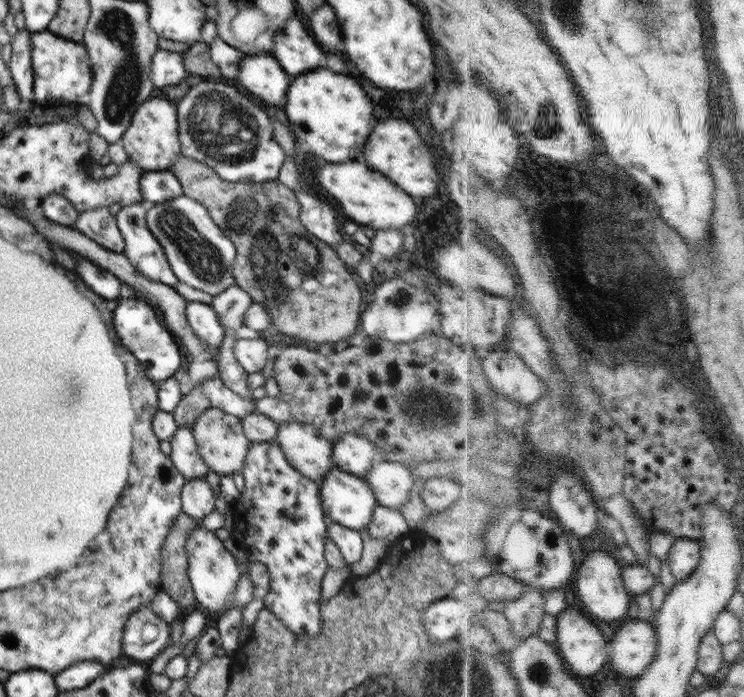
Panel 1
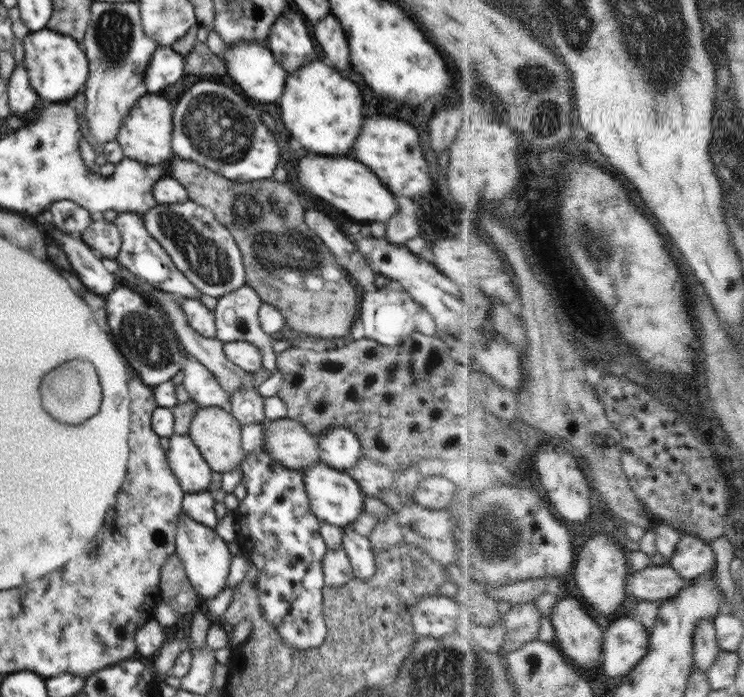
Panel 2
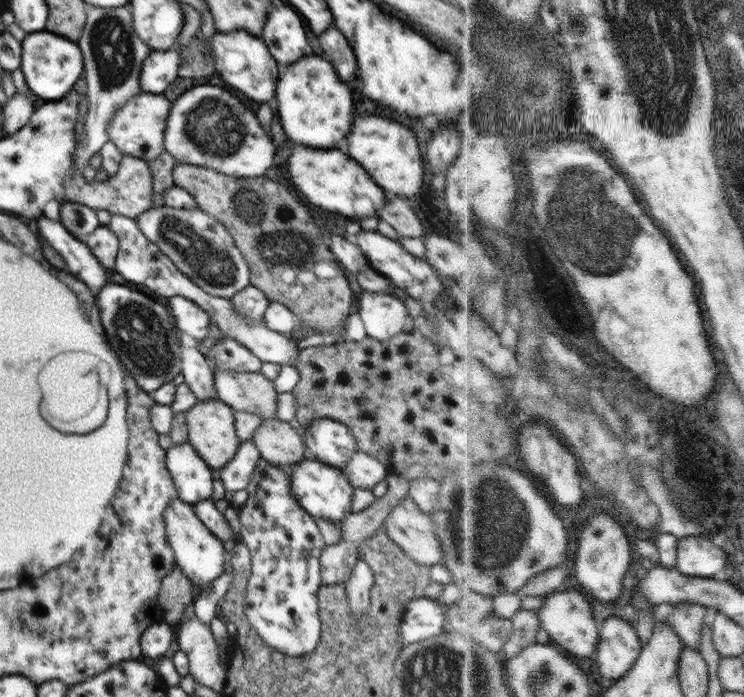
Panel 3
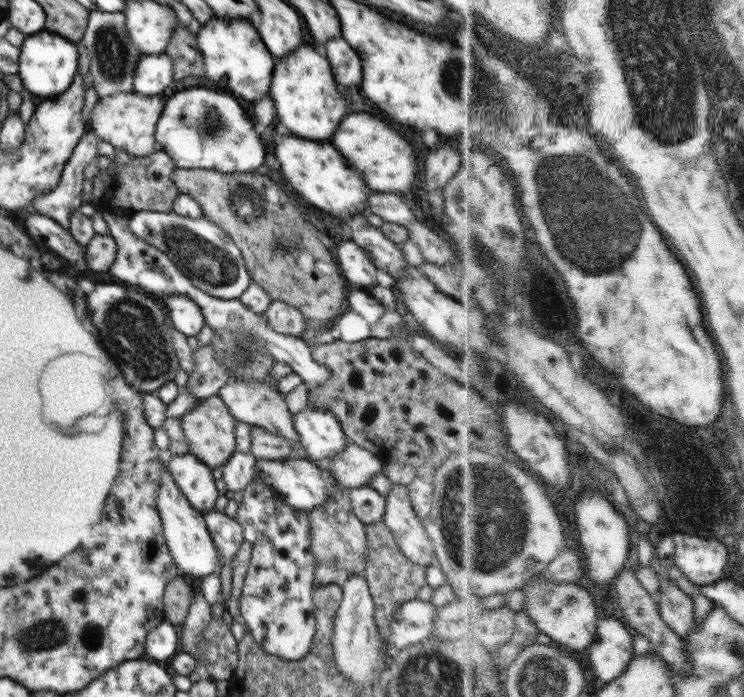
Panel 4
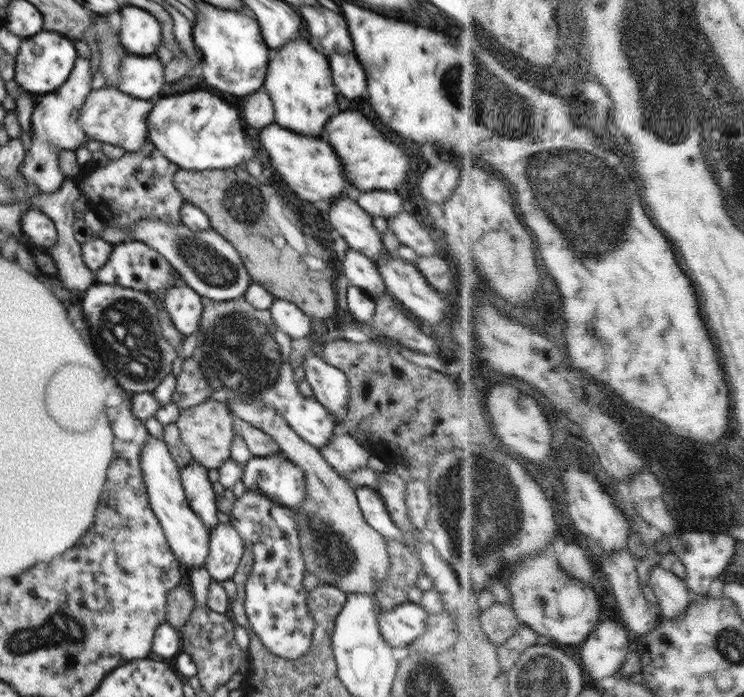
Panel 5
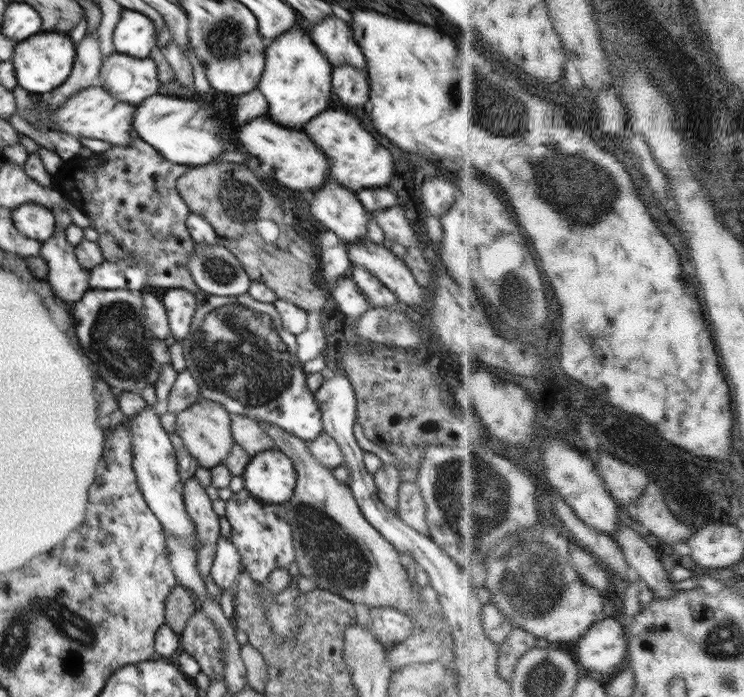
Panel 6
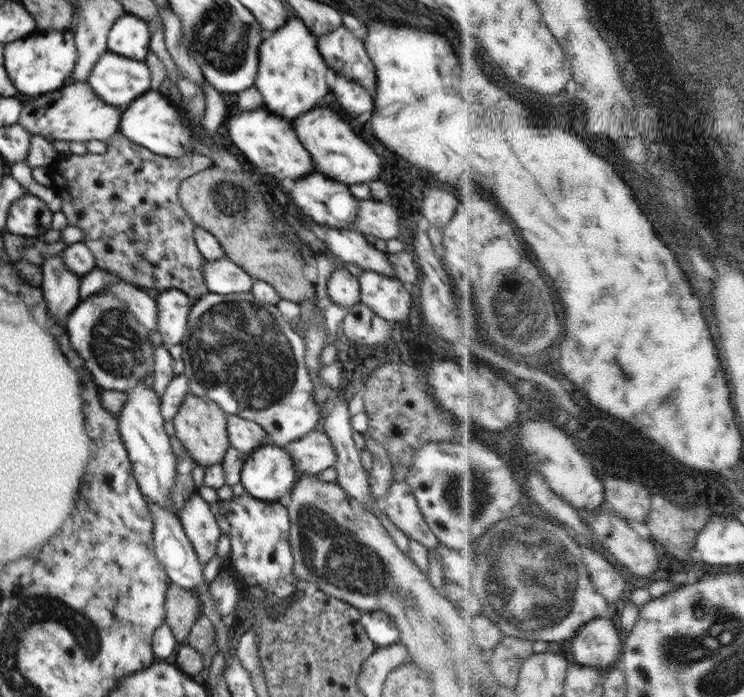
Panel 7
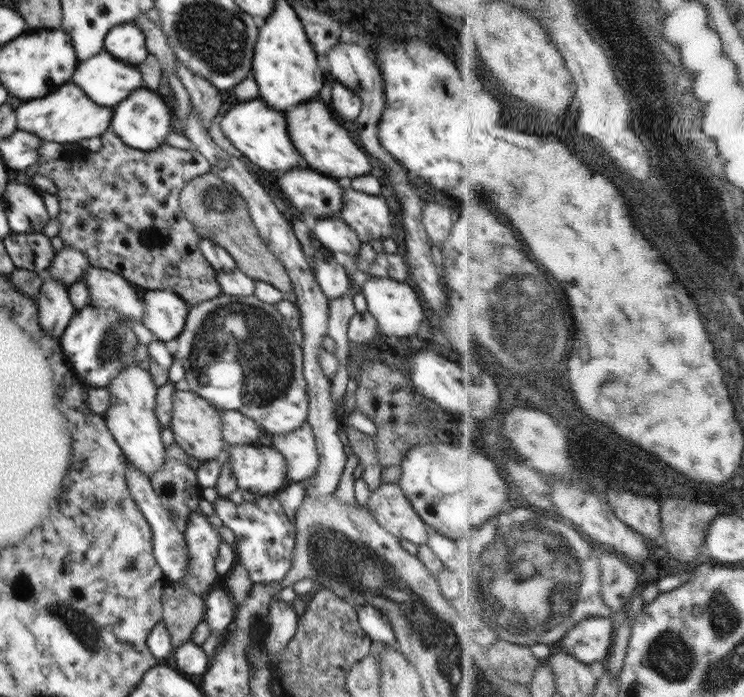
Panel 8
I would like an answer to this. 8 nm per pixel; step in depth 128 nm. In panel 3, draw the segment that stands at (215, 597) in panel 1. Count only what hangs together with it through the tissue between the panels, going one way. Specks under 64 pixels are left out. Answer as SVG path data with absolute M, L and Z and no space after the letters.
M176 498L170 502L164 510L164 523L166 526L166 537L174 553L175 564L193 582L197 590L208 586L210 582L226 577L224 562L229 555L224 550L223 542L216 537L203 522L196 516L191 504Z

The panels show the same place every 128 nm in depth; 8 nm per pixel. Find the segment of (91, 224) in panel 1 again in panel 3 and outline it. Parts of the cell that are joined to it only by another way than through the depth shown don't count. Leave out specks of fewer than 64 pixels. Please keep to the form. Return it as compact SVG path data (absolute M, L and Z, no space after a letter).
M101 224L83 237L85 244L107 270L114 270L119 252L119 239L110 227Z

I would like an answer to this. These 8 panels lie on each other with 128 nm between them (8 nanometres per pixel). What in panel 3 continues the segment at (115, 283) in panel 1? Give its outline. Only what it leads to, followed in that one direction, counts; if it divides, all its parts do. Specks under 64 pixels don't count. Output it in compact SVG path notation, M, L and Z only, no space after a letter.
M42 215L36 220L36 224L40 240L46 240L50 247L62 256L70 268L70 274L74 274L90 288L100 290L102 286L106 286L107 269L96 259L82 238L68 232L60 221Z

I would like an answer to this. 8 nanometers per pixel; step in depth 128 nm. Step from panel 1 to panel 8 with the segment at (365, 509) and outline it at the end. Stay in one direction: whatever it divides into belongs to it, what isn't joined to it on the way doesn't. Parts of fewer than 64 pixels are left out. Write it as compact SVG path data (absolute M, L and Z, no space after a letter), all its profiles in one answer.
M234 444L227 447L238 489L259 496L275 496L288 484L286 459L274 447Z

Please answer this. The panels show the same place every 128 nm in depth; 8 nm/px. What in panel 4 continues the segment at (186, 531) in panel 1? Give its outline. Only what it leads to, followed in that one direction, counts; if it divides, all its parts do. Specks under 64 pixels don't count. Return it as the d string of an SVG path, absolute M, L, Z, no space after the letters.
M178 574L170 579L163 596L165 620L173 625L182 625L188 617L193 598L194 588L190 587L184 576Z

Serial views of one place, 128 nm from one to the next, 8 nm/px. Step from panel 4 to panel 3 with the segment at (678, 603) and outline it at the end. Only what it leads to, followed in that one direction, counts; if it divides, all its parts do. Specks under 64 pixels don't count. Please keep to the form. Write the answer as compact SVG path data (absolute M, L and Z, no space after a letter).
M680 602L674 604L669 618L672 619L674 627L682 635L685 644L694 650L702 650L702 638L704 638L704 628L708 620L708 607L698 602Z

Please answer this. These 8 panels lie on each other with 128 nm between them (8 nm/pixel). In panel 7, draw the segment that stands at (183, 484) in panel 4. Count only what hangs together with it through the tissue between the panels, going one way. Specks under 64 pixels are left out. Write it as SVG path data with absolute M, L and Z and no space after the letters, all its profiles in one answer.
M199 492L192 493L192 497L176 516L202 561L202 566L206 566L216 555L216 547L222 535L216 517L210 511L209 503L200 497Z

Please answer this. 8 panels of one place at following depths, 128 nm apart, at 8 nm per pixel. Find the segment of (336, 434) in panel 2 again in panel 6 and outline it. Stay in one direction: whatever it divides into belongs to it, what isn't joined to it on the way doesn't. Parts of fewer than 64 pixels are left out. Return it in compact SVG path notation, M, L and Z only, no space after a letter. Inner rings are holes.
M198 290L195 292L195 297L198 298L197 312L193 317L188 336L182 341L183 355L187 362L186 370L192 374L194 387L199 390L202 398L222 404L229 413L242 414L256 422L264 421L264 423L278 425L280 429L304 441L314 440L316 436L320 436L324 431L322 413L314 393L307 388L308 374L298 364L296 356L292 356L294 368L292 367L290 354L286 348L286 344L296 346L296 336L285 328L275 329L283 327L276 307L273 304L258 303L258 300L254 300L248 292L231 298L230 296L213 296ZM200 330L204 336L196 338L194 333Z

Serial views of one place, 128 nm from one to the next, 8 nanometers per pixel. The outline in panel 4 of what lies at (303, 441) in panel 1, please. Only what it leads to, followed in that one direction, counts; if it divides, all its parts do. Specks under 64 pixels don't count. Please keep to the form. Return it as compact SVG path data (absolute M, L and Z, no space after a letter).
M252 426L250 438L251 451L257 459L286 460L292 458L292 443L286 441L284 436L259 426Z

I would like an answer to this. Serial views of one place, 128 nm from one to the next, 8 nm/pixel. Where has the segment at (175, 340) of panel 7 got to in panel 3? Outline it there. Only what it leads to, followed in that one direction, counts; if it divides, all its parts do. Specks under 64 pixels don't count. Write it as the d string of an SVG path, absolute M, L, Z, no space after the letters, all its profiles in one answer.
M170 297L168 304L182 338L199 342L209 337L211 317L202 308L184 297Z

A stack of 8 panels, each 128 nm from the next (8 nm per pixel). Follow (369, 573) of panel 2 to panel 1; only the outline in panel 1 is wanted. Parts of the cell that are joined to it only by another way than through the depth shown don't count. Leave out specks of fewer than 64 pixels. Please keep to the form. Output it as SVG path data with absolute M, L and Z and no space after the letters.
M326 519L326 524L326 537L329 537L338 546L339 551L344 555L347 565L352 566L356 561L360 561L364 548L364 535L361 532L341 526L336 521Z

